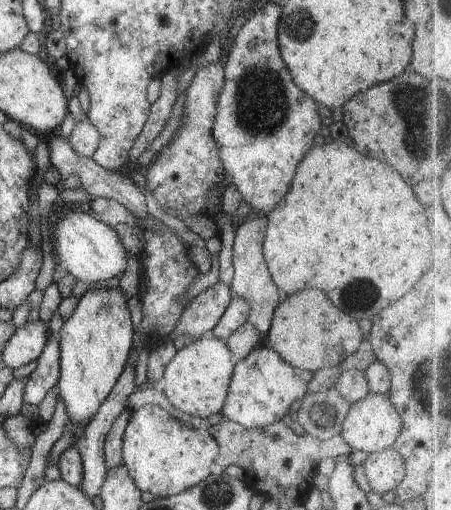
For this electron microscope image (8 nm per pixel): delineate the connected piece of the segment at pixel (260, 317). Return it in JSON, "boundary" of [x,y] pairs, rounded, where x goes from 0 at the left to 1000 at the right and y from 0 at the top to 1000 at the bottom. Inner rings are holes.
{"boundary":[[[561,416],[523,445],[514,482],[519,539],[510,561],[517,575],[530,578],[539,592],[552,596],[550,633],[559,635],[583,659],[596,647],[608,608],[627,582],[605,553],[594,516],[583,498],[581,478],[592,441],[592,424],[570,422]]]}

